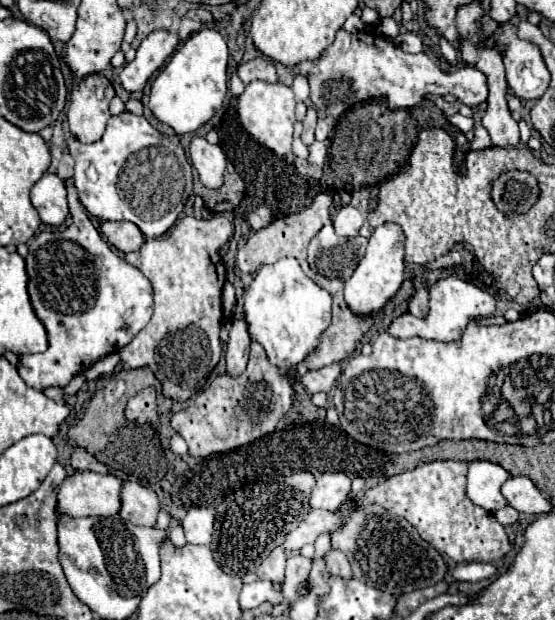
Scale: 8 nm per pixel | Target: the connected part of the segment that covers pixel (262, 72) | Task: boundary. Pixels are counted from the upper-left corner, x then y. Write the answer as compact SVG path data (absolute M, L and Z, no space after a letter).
M262 55L244 63L244 65L240 65L238 75L244 81L244 85L248 85L254 79L260 79L260 81L266 81L266 83L278 83L278 75L276 75L274 65Z

